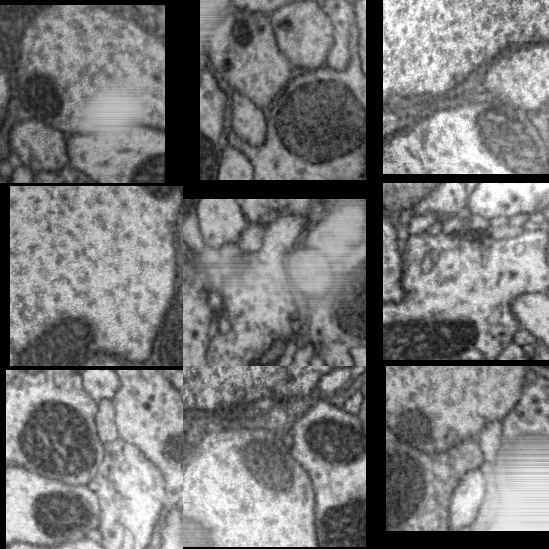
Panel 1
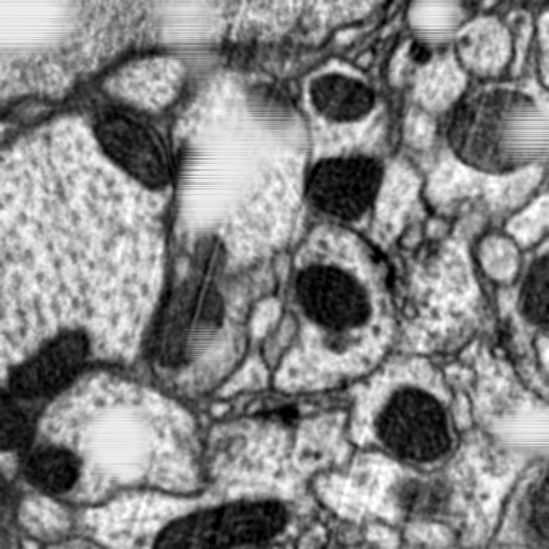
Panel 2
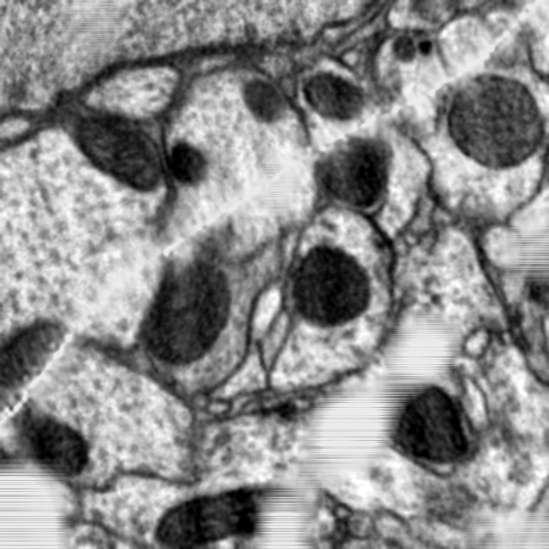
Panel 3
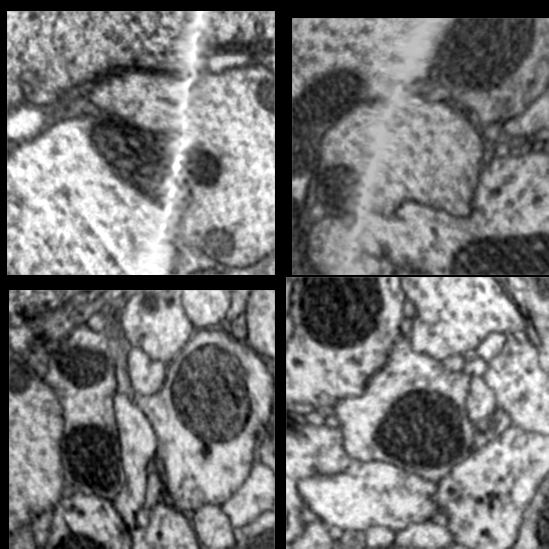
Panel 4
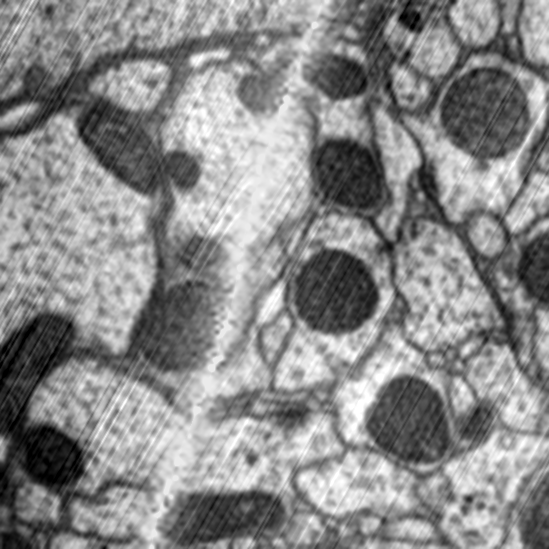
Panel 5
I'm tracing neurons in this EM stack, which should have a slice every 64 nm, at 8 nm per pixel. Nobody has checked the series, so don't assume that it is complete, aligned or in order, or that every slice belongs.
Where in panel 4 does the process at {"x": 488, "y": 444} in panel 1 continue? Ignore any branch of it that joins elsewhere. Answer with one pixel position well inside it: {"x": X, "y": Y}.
{"x": 42, "y": 524}

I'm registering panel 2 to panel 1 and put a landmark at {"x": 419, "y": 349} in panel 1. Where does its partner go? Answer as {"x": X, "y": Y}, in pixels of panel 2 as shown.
{"x": 226, "y": 537}

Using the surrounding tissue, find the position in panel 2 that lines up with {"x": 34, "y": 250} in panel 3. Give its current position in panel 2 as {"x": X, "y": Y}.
{"x": 51, "y": 243}

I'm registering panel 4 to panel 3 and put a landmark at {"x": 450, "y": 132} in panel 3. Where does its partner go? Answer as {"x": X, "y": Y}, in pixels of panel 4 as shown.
{"x": 171, "y": 403}

